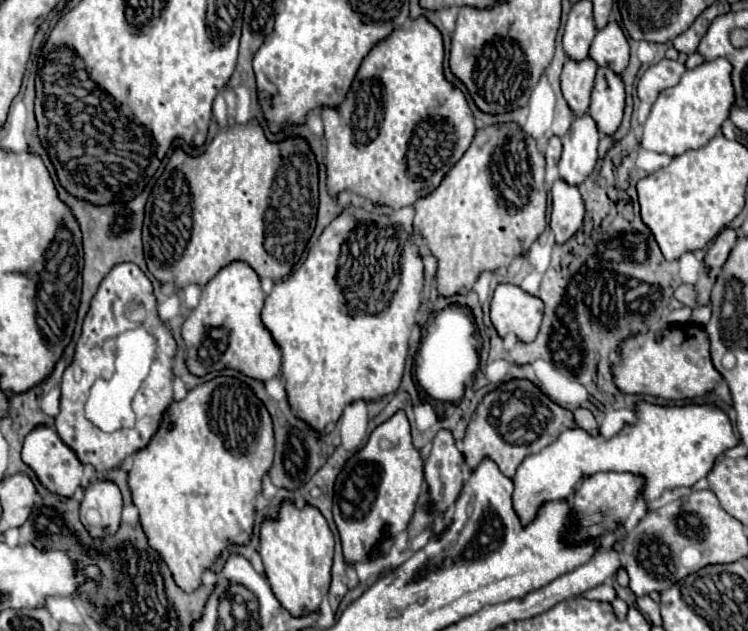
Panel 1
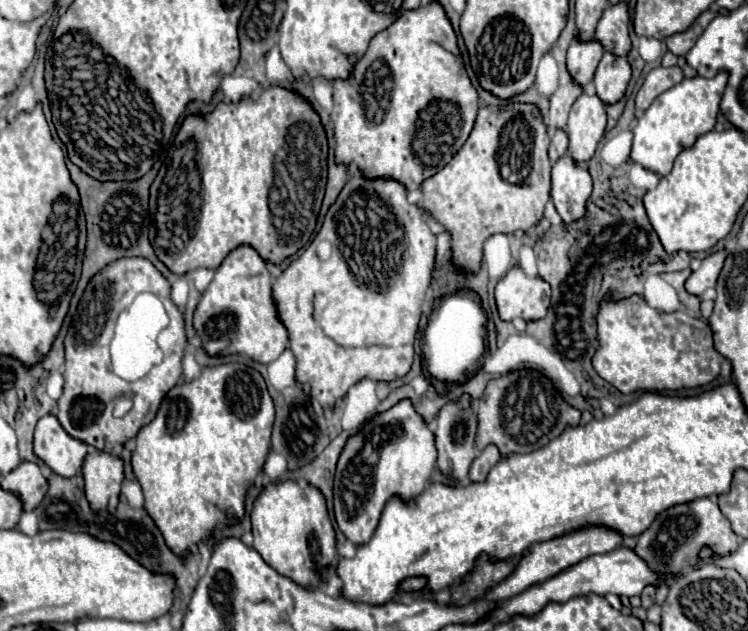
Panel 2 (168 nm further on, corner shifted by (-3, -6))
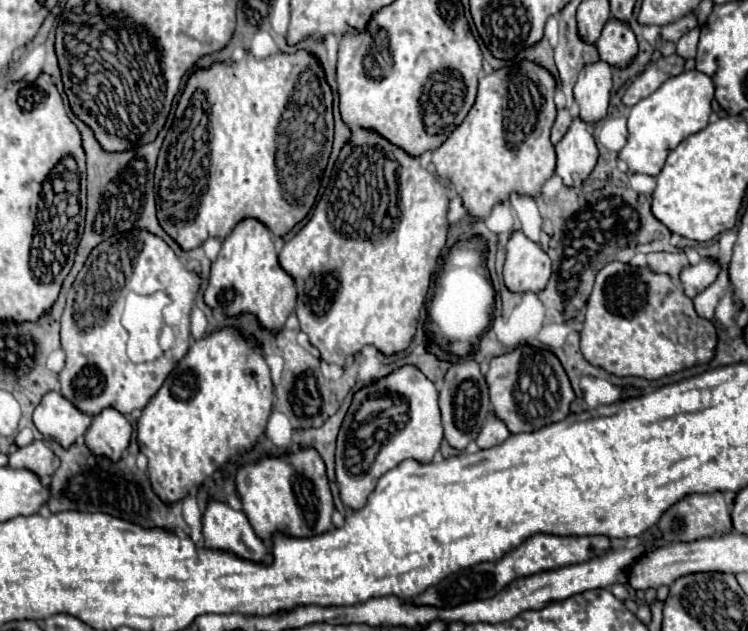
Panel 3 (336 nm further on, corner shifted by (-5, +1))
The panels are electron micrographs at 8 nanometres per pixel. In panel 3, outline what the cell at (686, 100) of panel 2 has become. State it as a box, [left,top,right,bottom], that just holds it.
[618,71,714,175]

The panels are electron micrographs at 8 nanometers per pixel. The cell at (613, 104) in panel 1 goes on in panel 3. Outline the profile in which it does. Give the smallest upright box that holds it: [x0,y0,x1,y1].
[596,19,638,69]

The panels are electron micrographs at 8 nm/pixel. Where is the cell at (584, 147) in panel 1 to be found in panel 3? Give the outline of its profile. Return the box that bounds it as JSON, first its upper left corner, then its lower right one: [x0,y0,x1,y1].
[574,61,612,125]

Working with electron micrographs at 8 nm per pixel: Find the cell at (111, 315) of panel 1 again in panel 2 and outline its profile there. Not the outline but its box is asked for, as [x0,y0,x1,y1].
[58,256,186,450]

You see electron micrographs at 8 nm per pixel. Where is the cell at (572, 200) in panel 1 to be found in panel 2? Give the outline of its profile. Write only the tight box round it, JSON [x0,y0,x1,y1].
[552,154,592,224]

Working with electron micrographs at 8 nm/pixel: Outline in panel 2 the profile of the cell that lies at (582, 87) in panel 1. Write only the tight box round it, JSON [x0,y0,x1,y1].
[568,34,604,86]

